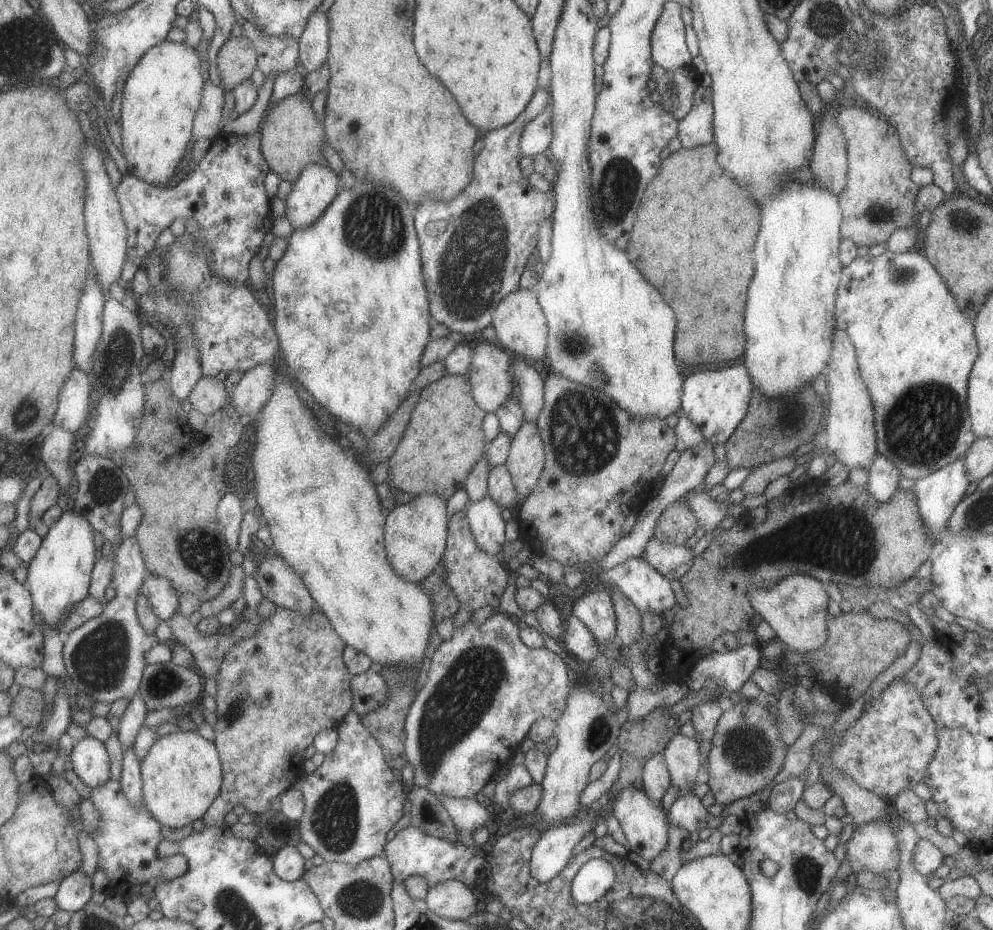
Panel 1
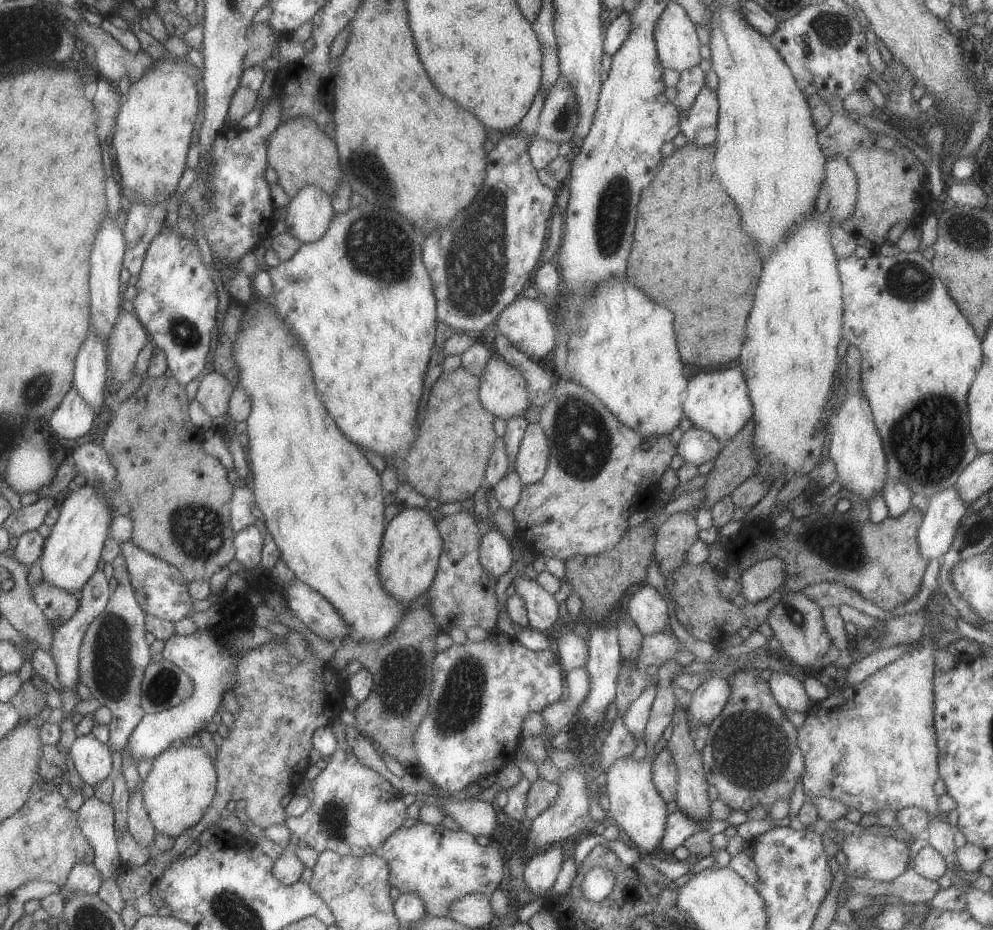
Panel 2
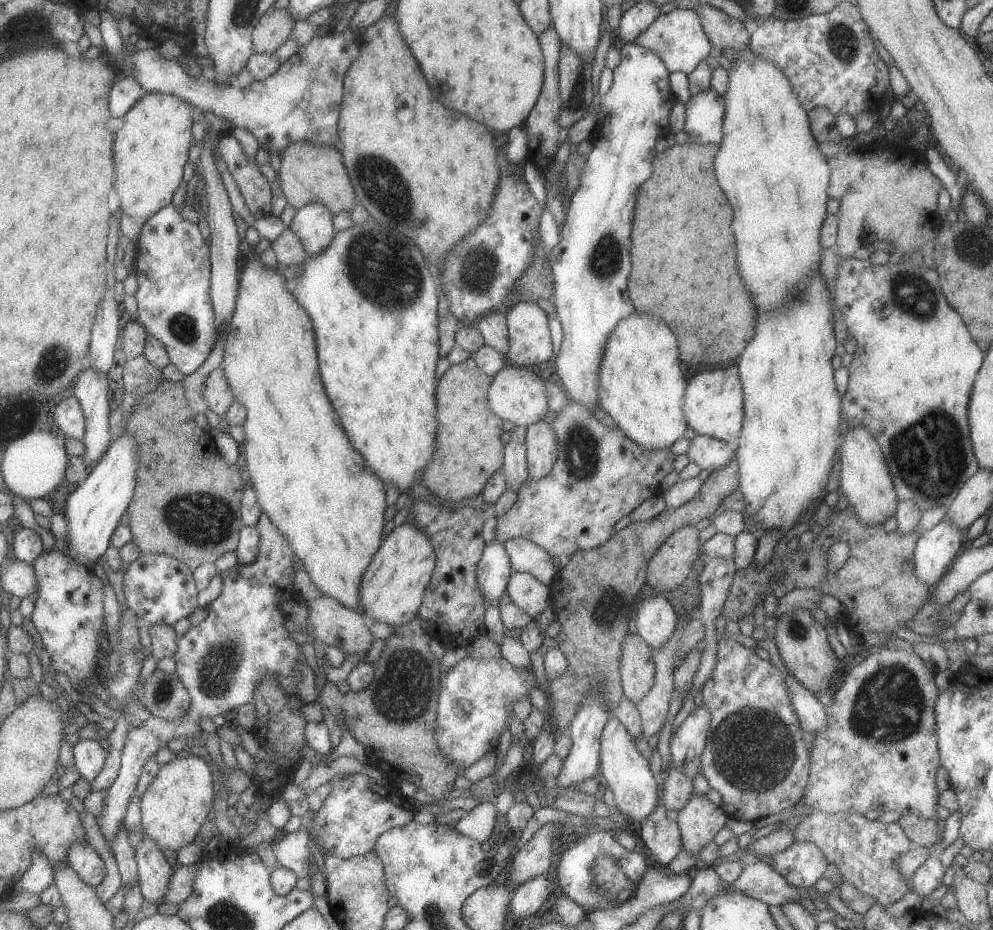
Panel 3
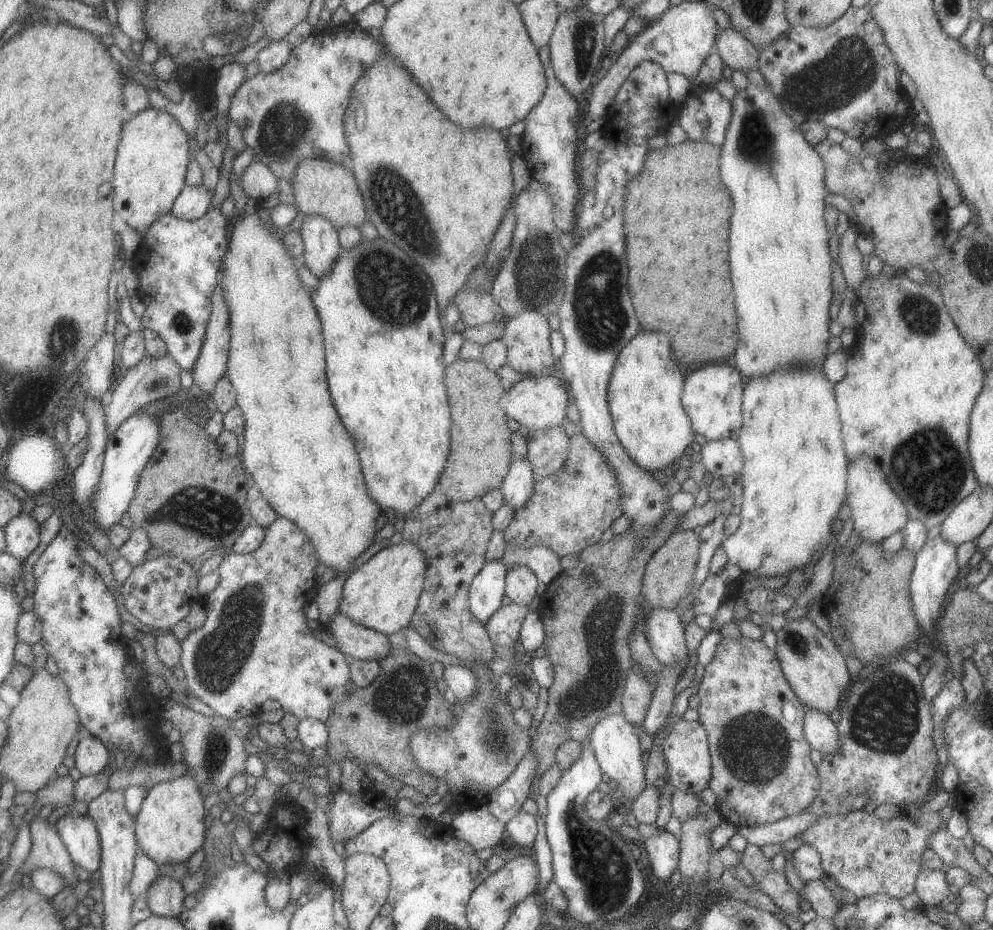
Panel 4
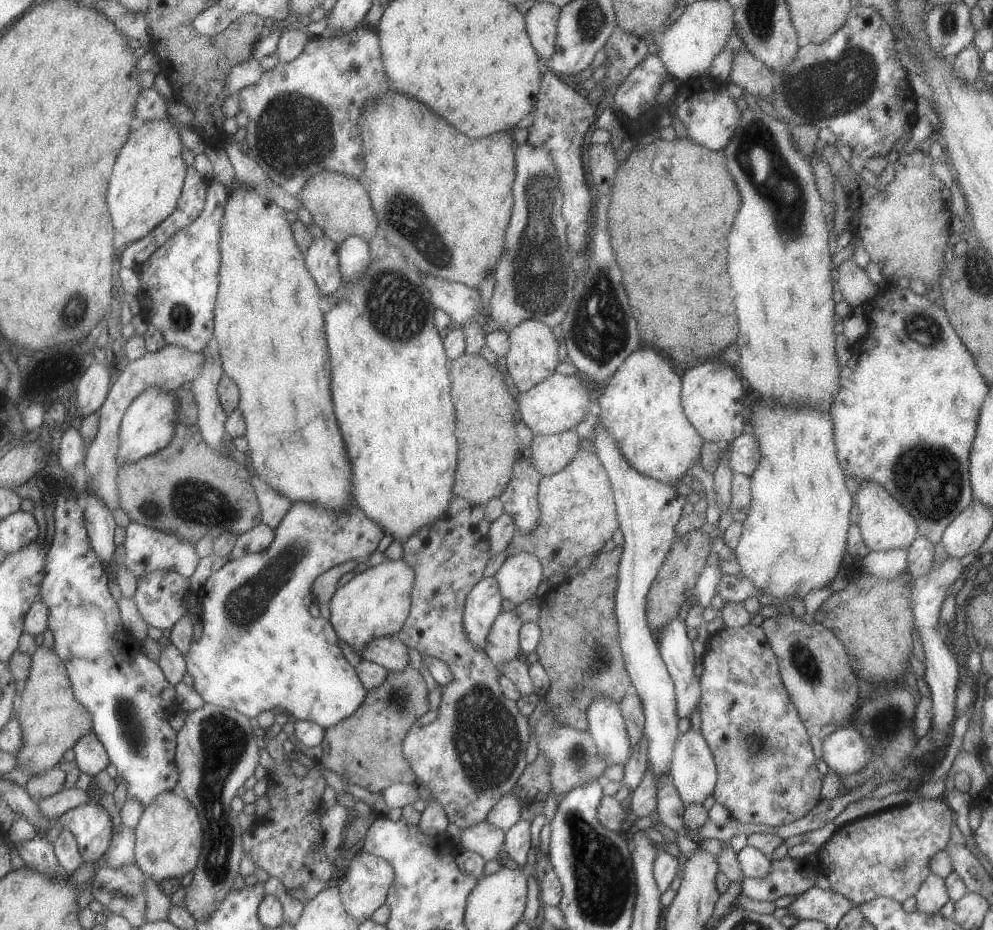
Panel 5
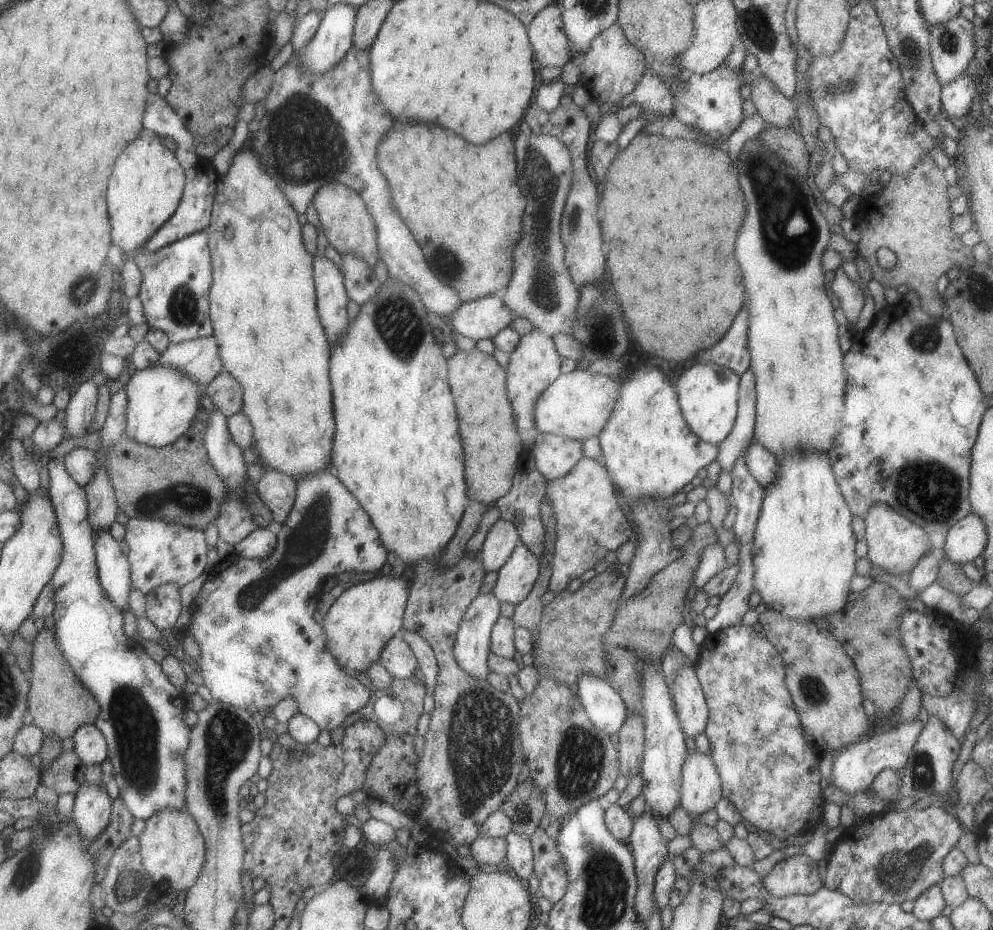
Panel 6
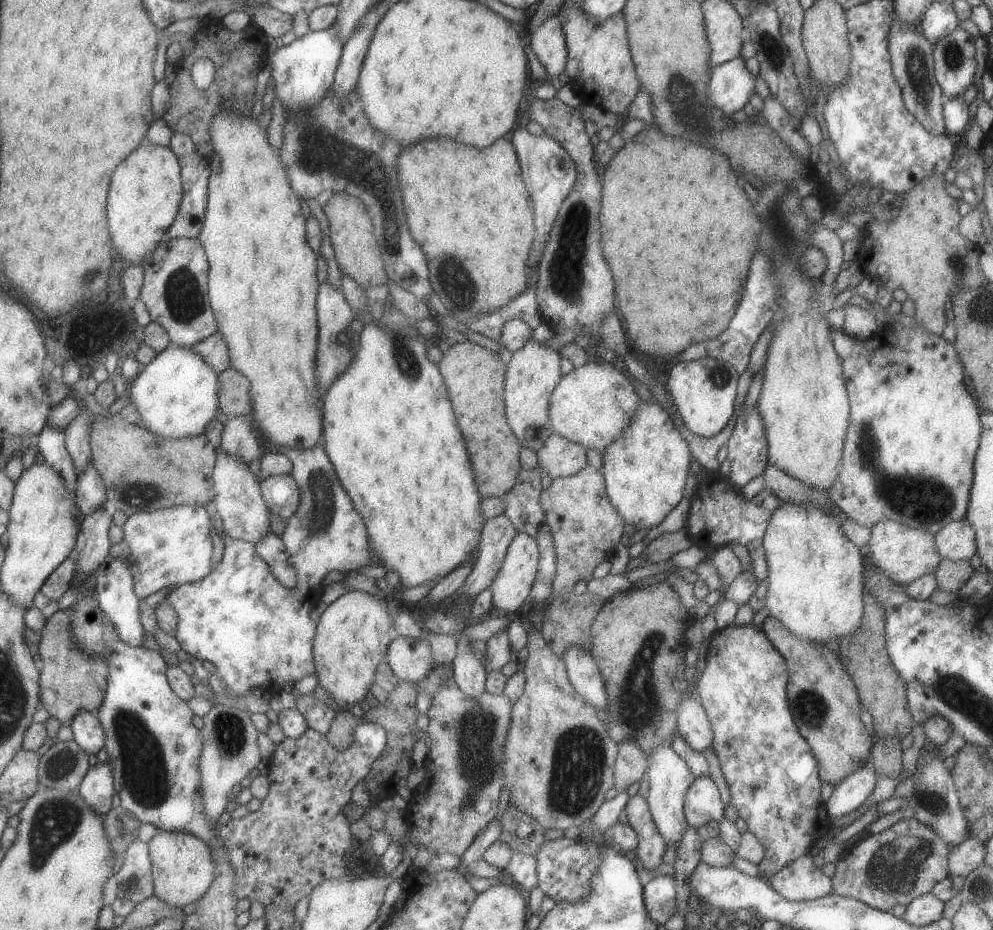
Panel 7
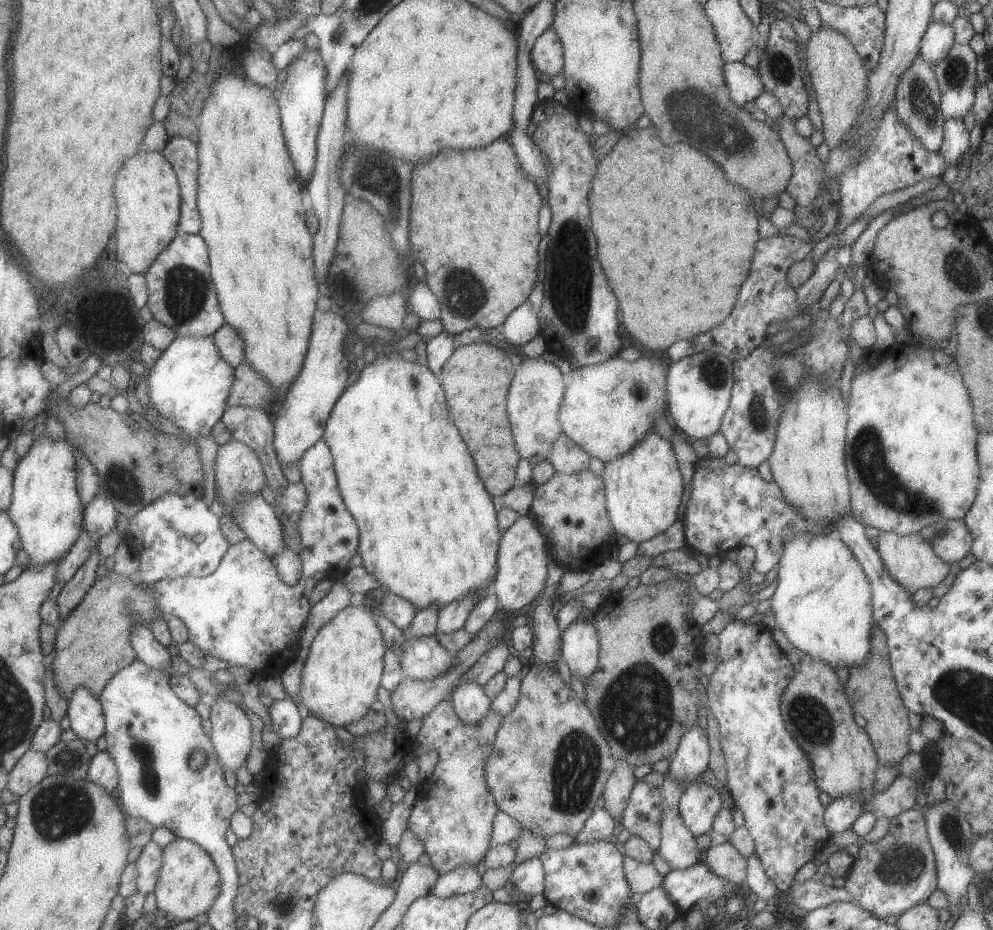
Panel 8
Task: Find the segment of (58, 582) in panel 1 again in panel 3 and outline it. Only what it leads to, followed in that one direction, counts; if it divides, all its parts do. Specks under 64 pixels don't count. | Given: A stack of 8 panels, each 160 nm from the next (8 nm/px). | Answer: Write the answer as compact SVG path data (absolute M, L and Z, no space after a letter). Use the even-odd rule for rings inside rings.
M121 433L109 443L101 458L88 471L85 480L69 494L65 504L67 546L61 549L72 561L92 566L110 545L110 538L119 524L134 493L138 467L138 444L133 435Z

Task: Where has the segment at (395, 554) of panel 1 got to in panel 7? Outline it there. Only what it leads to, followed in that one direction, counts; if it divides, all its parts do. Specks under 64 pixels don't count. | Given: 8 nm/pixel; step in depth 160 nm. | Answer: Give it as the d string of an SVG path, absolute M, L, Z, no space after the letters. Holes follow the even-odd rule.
M350 591L326 606L316 623L313 640L313 662L317 684L335 698L340 710L364 707L365 694L374 684L375 668L386 659L390 644L389 628L393 626L396 602L362 591Z

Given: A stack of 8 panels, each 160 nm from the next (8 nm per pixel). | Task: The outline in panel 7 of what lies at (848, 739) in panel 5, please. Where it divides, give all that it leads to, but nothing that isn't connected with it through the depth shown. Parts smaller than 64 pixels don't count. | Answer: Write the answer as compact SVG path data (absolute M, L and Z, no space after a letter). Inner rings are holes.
M868 761L849 776L845 776L833 788L829 800L824 802L827 816L837 818L859 808L875 786L875 775L875 768Z

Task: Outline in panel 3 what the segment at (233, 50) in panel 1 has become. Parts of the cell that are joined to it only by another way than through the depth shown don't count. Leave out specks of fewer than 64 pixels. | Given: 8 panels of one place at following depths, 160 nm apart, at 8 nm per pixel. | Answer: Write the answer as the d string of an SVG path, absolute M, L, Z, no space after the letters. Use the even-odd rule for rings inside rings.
M269 7L251 31L253 53L273 53L287 40L293 25L287 8Z

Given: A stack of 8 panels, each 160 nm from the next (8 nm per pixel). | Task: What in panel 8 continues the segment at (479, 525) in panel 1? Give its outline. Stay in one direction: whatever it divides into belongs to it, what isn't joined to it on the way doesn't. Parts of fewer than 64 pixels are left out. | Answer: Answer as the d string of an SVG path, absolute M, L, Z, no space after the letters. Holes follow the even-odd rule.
M458 680L449 699L463 724L477 724L490 708L483 688L473 680Z

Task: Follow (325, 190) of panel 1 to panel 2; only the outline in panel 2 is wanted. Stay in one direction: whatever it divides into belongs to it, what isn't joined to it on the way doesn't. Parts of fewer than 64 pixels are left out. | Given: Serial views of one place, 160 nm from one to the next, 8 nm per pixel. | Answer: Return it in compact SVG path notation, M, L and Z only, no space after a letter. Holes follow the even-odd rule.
M305 185L283 209L286 231L300 243L319 240L334 215L329 201L319 187Z

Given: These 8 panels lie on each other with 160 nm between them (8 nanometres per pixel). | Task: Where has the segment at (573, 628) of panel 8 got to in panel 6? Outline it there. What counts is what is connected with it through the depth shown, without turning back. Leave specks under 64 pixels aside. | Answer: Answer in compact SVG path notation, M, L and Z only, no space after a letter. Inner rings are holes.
M589 673L578 674L576 696L593 726L609 736L618 732L626 719L626 706L605 679Z

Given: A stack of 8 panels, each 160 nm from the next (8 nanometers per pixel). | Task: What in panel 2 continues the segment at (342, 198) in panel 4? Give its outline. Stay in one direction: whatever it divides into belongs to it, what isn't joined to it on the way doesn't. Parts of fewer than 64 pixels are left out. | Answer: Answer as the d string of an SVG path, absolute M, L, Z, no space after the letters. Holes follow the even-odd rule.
M297 117L287 119L272 132L265 148L267 162L276 172L277 183L289 201L305 185L319 187L327 196L335 192L337 182L343 179L336 144L313 121Z

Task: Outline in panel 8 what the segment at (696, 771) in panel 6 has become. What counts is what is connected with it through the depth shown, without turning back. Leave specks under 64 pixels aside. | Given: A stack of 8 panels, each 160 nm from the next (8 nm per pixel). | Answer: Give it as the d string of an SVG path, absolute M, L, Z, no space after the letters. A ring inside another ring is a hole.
M694 782L681 794L678 810L689 833L701 836L711 829L715 814L721 810L721 798L716 787Z

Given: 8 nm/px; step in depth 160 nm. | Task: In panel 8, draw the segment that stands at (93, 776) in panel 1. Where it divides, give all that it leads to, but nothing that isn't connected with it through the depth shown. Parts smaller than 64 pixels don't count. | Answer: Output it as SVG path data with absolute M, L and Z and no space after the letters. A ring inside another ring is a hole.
M77 688L67 701L66 718L81 742L94 742L104 735L104 718L99 700L84 688Z

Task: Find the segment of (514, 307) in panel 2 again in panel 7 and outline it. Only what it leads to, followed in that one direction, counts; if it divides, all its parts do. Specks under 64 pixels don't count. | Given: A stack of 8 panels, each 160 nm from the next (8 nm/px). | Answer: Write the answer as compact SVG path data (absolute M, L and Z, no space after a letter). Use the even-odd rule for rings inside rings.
M532 339L525 342L519 350L506 356L506 370L503 380L505 417L512 434L520 446L529 450L539 451L545 440L553 433L547 420L549 394L557 386L560 372L561 356L558 352L539 344Z

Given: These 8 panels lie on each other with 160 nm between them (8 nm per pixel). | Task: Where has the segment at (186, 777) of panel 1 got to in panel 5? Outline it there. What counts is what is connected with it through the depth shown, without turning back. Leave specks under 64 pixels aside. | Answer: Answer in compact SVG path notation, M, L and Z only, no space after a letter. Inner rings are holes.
M176 789L158 794L140 814L134 832L134 863L156 883L193 872L202 847L201 823L195 807Z

